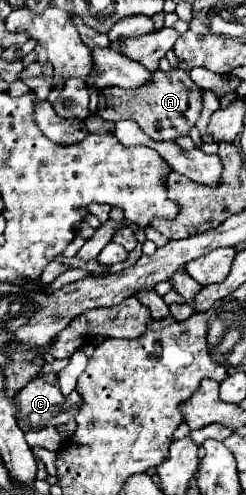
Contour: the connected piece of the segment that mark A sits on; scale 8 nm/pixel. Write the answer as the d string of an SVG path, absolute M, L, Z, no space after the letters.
M172 68L168 72L156 70L150 72L152 82L144 82L136 90L124 90L117 86L108 86L100 92L98 114L104 120L134 120L144 134L154 140L176 140L180 134L188 134L190 128L200 118L202 108L202 88L190 78L182 68Z

